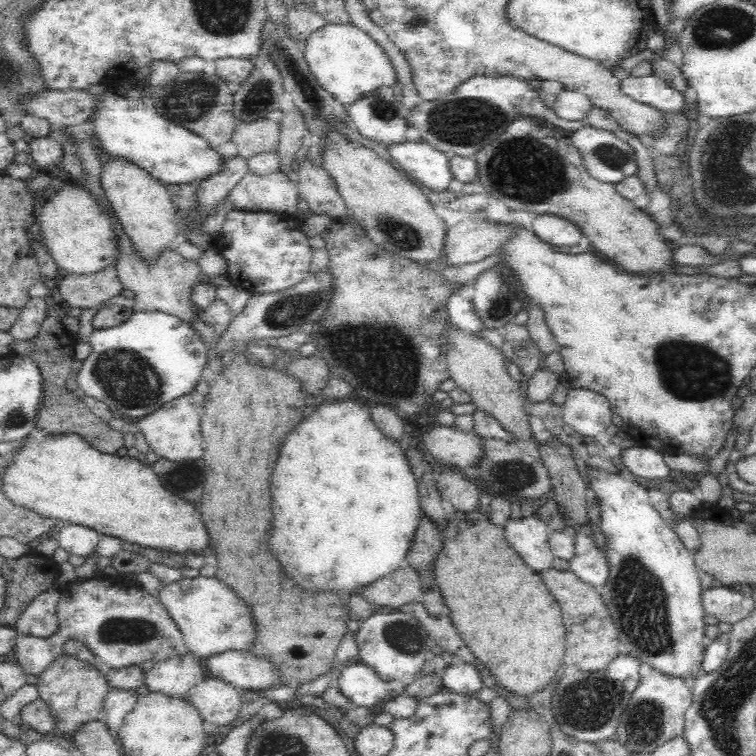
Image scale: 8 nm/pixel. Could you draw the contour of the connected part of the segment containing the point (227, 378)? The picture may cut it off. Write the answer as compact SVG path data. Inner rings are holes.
M245 348L233 351L225 360L220 375L212 380L210 391L205 396L201 416L201 433L203 436L203 462L205 463L206 484L204 498L201 500L201 513L204 526L210 535L212 552L217 559L215 576L222 583L234 589L238 597L250 607L252 617L256 621L256 640L248 648L255 657L270 659L278 669L280 678L278 685L286 685L287 680L300 679L300 682L314 680L322 674L331 672L336 650L346 632L349 620L349 607L336 591L320 590L316 594L305 592L298 583L294 583L288 573L282 570L280 561L276 560L268 549L268 530L272 522L271 483L278 448L288 434L302 419L302 410L306 403L306 393L296 376L289 374L285 365L276 363L273 359L270 367L264 364L248 364L244 356Z

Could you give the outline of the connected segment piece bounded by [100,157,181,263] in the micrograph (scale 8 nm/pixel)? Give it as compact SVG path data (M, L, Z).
M106 157L103 163L100 185L114 209L122 229L132 239L138 255L146 261L155 261L157 256L174 241L176 236L181 236L179 220L172 197L164 183L154 179L148 171L126 159Z

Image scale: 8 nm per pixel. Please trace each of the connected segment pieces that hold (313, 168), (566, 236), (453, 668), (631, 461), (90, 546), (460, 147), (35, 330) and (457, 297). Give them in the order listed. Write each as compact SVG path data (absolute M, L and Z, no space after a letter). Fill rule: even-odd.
M302 160L300 164L296 164L299 184L299 198L303 198L308 205L310 214L320 215L322 213L331 217L339 217L347 212L344 199L339 195L336 183L330 176L330 173L322 164L316 164L310 160Z
M541 214L532 222L532 232L542 241L554 246L576 246L582 229L564 217Z
M466 661L447 666L440 674L443 686L458 694L474 694L483 687L478 667Z
M634 446L621 449L622 464L636 477L650 480L668 478L670 467L663 460L663 454L649 447Z
M72 523L60 529L56 540L59 546L71 555L86 557L94 552L93 550L101 538L102 535L97 530Z
M474 75L466 78L452 94L437 98L433 101L423 101L411 109L410 126L416 127L422 135L422 142L431 144L436 150L454 152L463 157L474 157L484 146L492 144L500 134L504 132L510 122L519 117L531 117L543 119L551 124L556 124L560 118L549 107L546 107L538 95L538 90L534 89L528 81L518 77L508 76L486 76Z
M32 297L21 309L18 321L8 330L18 341L30 341L38 337L45 324L49 308L46 301L40 297Z
M456 290L446 300L446 309L449 322L458 326L460 330L470 333L478 333L485 329L479 315L474 311L474 305L470 299L466 299L460 291Z

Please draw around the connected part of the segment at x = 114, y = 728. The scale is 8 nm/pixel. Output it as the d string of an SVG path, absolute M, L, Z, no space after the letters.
M111 689L106 695L103 710L106 714L105 725L116 736L122 726L126 715L135 707L137 698L136 689Z

